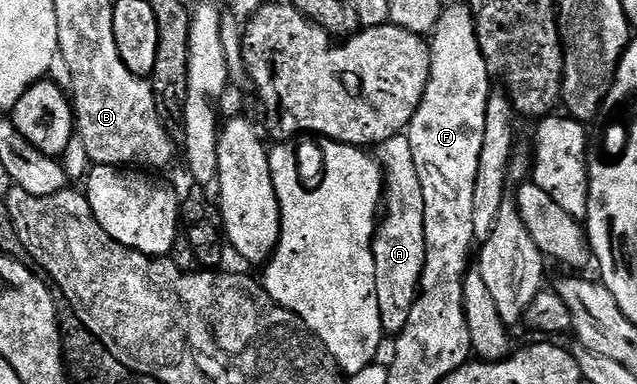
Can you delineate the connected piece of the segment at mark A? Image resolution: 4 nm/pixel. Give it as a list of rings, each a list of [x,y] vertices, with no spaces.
[[[399,135],[382,142],[380,160],[388,178],[384,185],[384,209],[390,214],[387,217],[385,214],[374,239],[378,301],[381,304],[383,330],[387,334],[397,335],[408,323],[410,312],[420,296],[422,272],[426,267],[426,228],[424,227],[426,204],[422,180],[418,177],[409,136]]]

